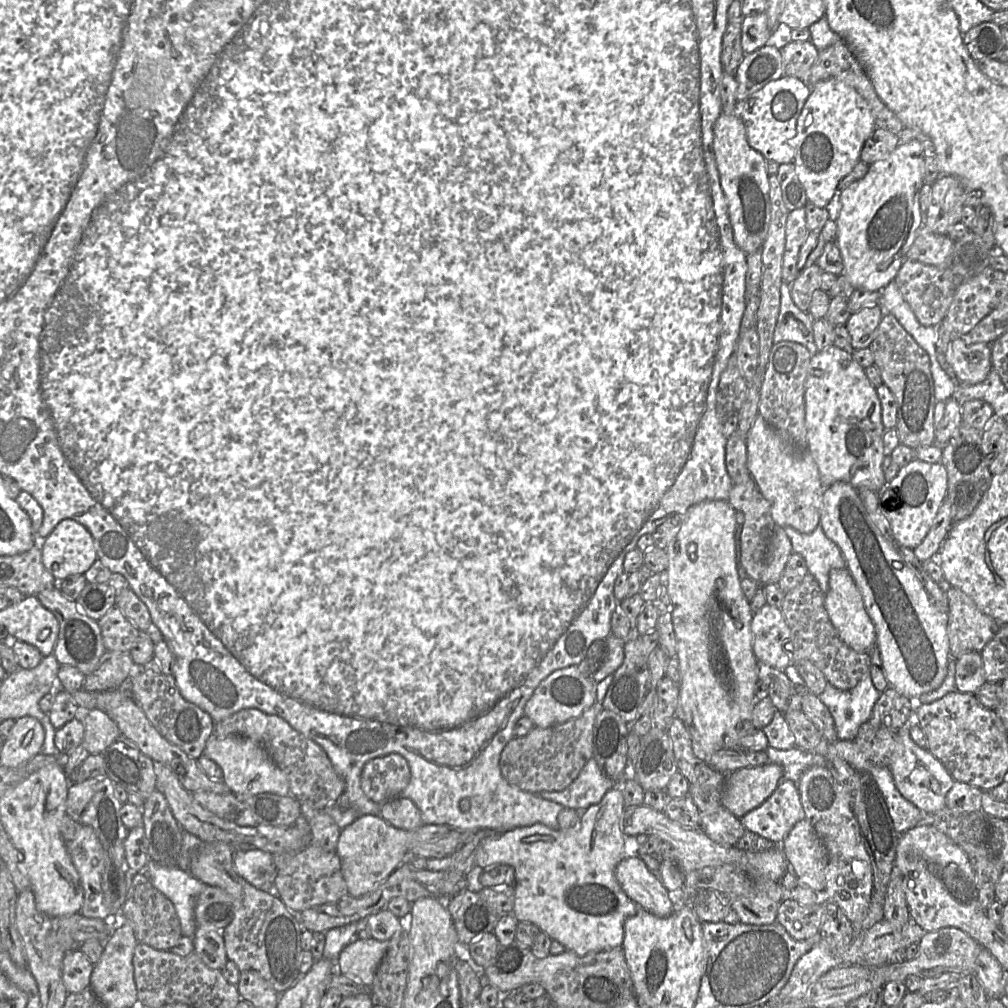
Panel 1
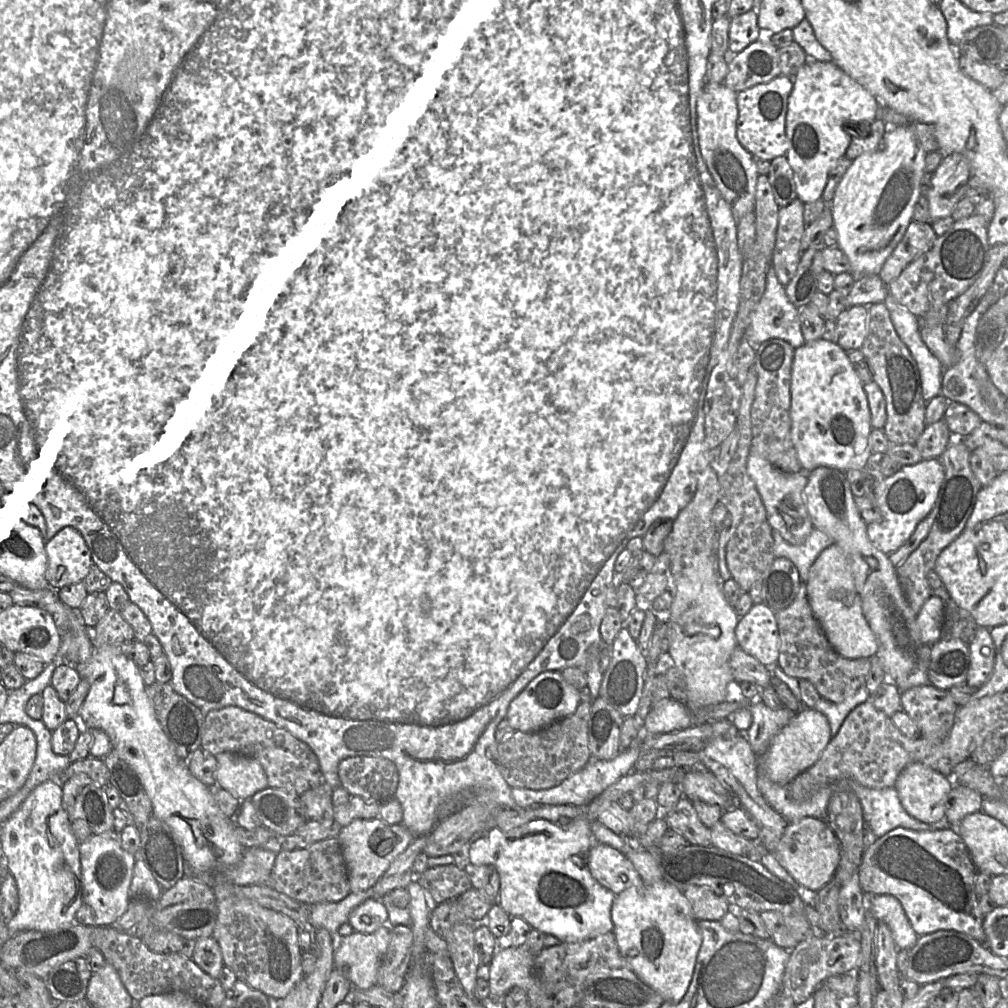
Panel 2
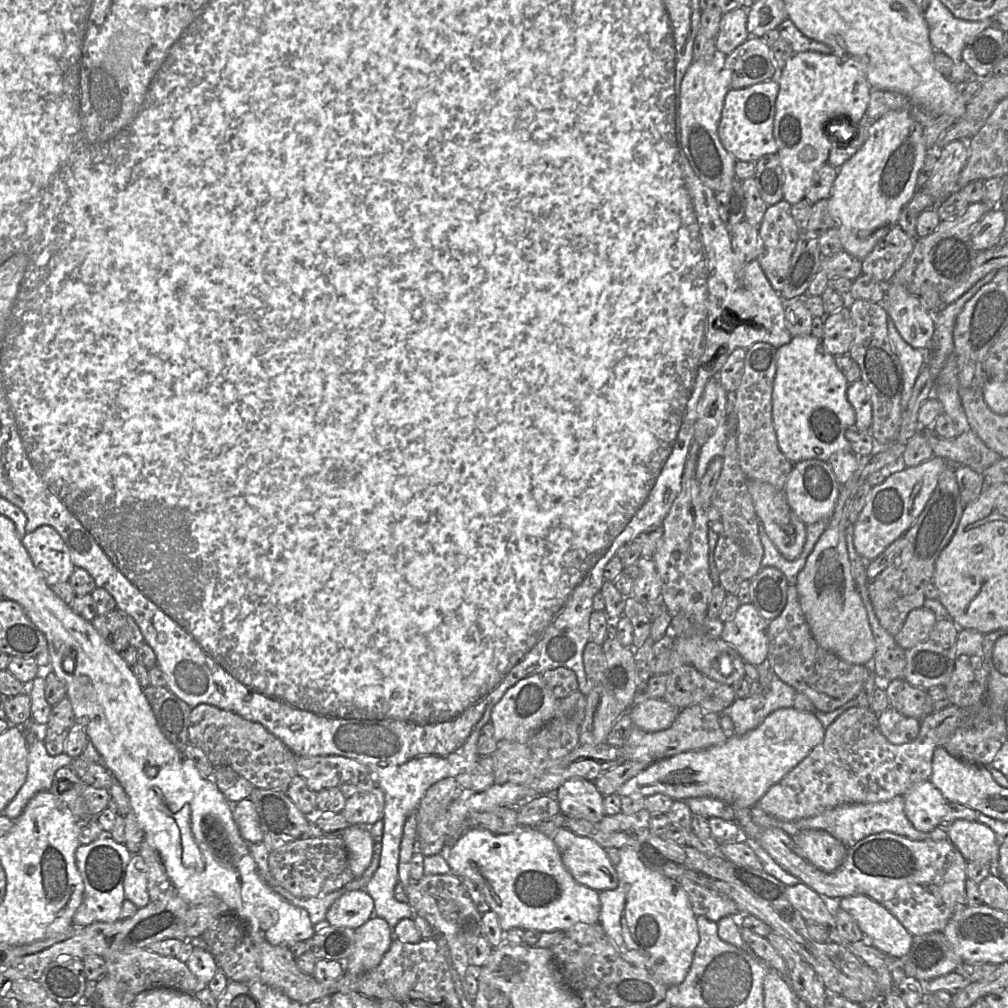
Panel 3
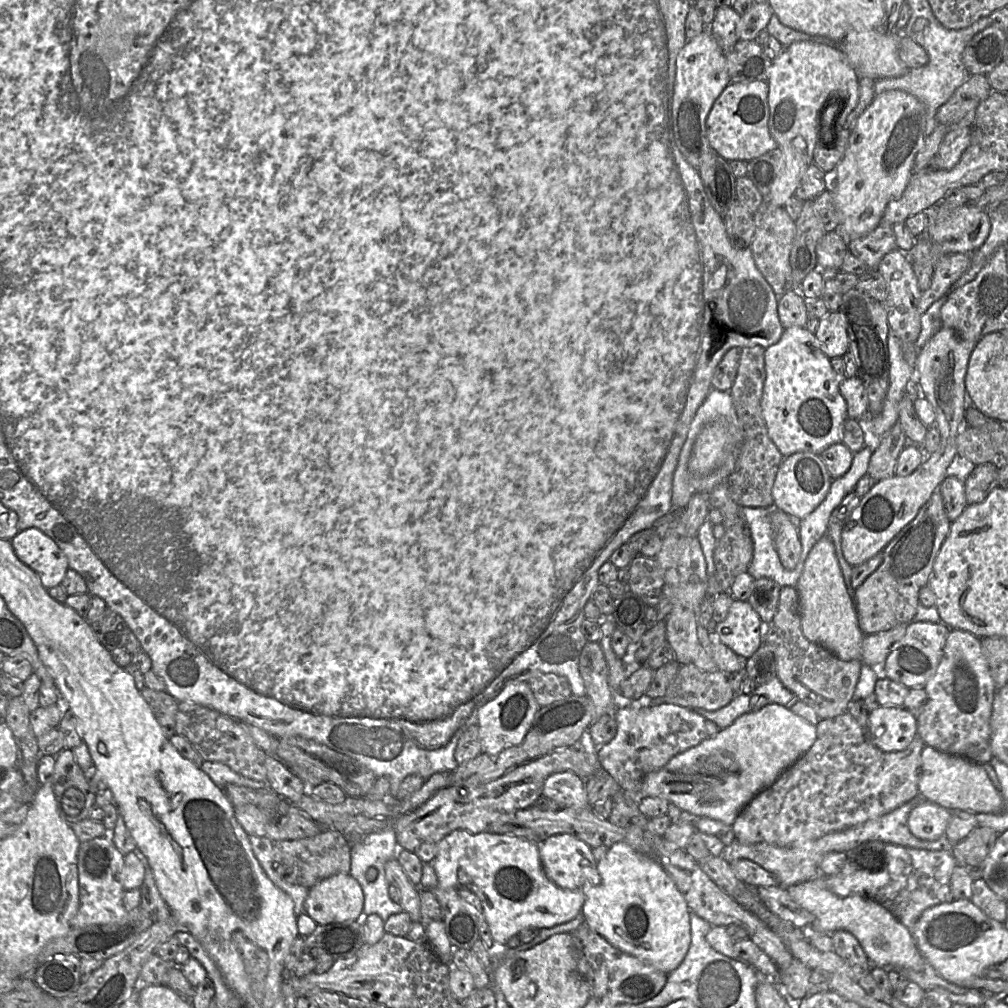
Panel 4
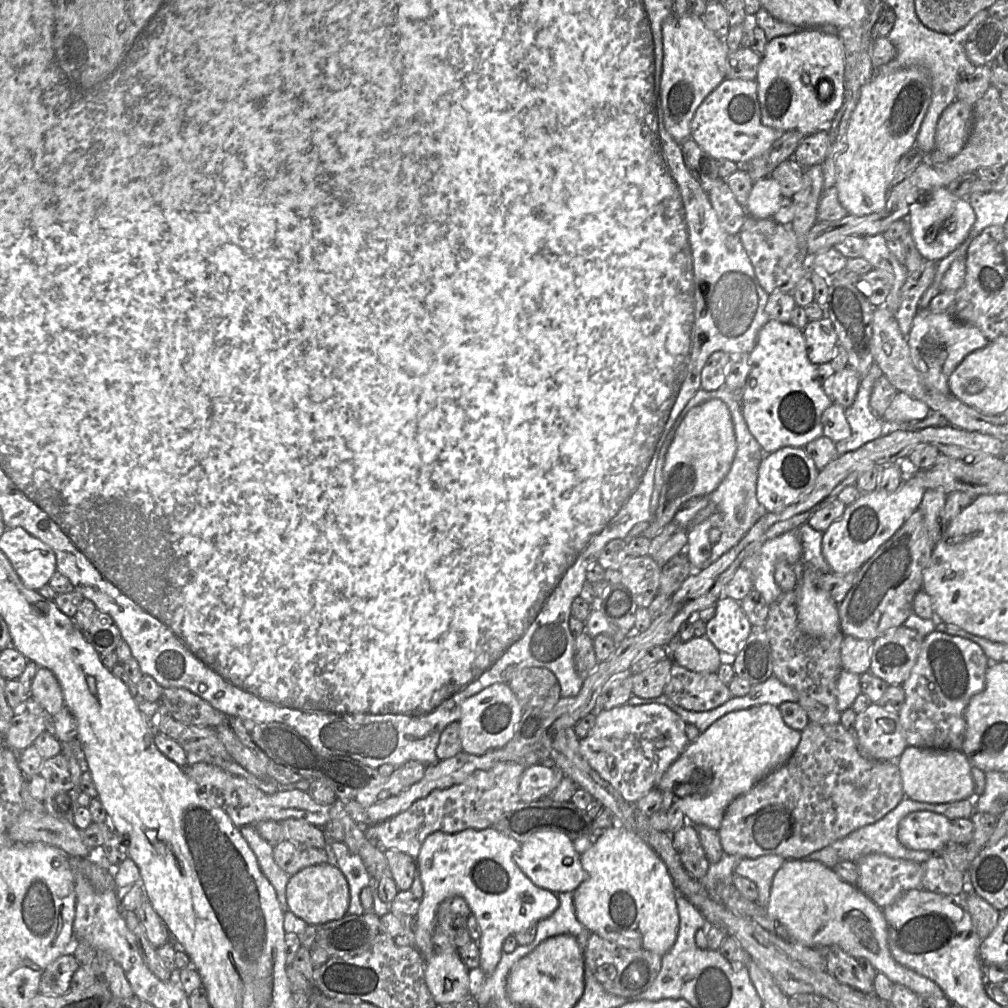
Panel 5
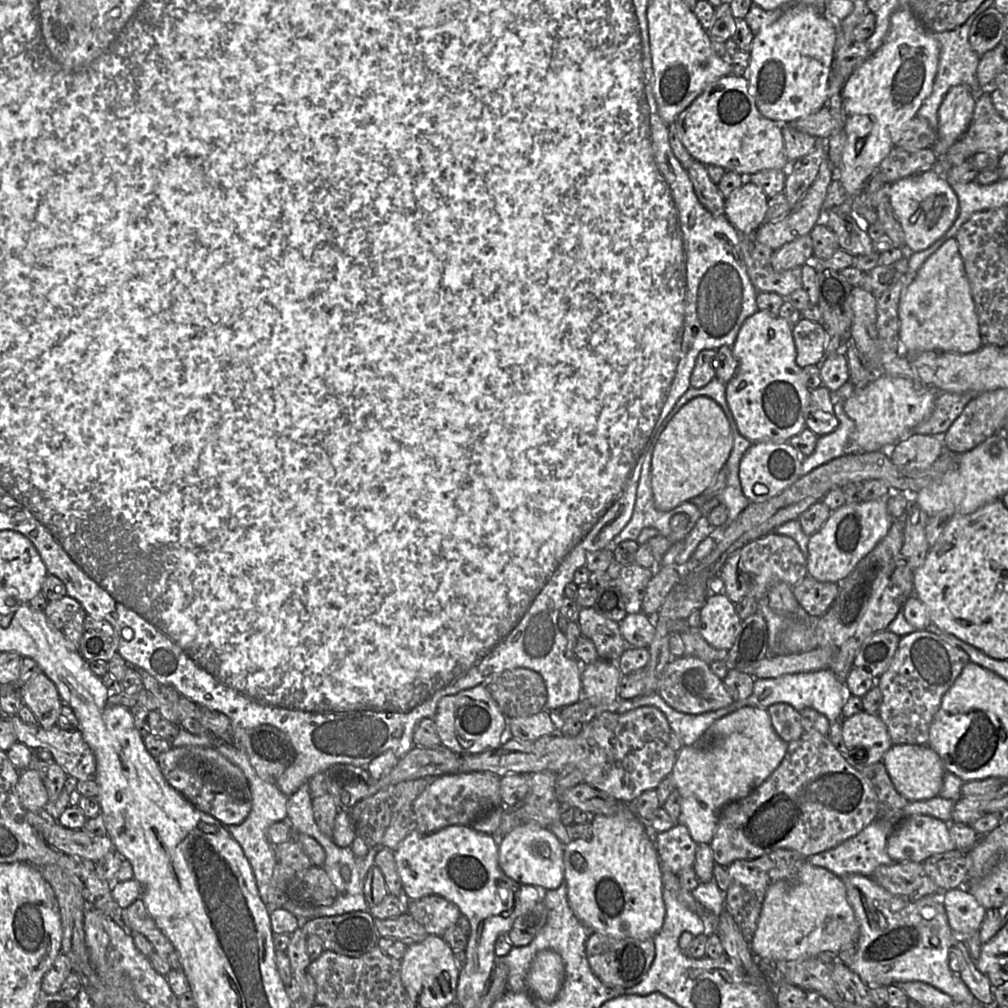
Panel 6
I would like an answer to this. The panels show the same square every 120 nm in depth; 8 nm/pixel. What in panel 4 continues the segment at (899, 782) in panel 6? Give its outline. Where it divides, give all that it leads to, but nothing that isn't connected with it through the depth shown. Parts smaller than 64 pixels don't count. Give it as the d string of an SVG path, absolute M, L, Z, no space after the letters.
M925 746L921 753L918 782L919 795L950 810L966 810L974 813L998 813L1004 807L1000 789L989 778L983 763L964 757L943 753Z

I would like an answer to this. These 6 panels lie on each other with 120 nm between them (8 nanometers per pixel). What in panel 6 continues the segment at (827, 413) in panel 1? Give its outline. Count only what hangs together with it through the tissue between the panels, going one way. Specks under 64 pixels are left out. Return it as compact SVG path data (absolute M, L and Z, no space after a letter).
M758 310L744 321L731 348L738 368L735 376L726 383L726 399L739 433L752 443L788 443L793 436L806 429L811 390L805 384L803 368L796 363L792 326L780 316Z

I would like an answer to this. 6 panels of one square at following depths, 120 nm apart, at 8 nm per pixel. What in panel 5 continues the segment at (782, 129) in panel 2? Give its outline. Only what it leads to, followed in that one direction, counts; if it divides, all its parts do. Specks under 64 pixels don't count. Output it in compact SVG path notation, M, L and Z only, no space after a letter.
M725 79L697 109L690 137L717 161L745 164L765 153L780 133L762 123L756 80Z

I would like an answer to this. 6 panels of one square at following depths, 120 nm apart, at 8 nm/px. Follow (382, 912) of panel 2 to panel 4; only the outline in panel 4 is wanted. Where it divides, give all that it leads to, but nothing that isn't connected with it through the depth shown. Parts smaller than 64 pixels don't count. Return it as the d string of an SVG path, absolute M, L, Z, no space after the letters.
M338 873L309 888L304 913L318 925L359 919L364 894L359 882L349 873Z

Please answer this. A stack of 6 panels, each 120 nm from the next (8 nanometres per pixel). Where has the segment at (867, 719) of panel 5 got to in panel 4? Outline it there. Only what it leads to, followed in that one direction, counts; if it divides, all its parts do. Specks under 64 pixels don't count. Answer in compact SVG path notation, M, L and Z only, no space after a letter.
M879 706L868 717L867 735L884 752L905 750L917 735L917 718L903 707Z

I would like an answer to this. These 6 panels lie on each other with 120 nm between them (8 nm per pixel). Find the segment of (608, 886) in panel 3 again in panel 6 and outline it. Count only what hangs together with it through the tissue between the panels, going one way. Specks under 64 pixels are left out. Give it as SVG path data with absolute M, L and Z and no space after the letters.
M521 825L498 839L498 864L516 882L556 889L564 882L564 845L548 830L538 825Z

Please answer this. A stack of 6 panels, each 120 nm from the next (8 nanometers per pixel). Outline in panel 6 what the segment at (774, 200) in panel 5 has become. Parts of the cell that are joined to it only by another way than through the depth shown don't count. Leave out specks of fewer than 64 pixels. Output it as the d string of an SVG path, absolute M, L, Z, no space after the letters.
M753 183L742 184L725 198L724 216L740 234L753 234L766 221L768 196Z

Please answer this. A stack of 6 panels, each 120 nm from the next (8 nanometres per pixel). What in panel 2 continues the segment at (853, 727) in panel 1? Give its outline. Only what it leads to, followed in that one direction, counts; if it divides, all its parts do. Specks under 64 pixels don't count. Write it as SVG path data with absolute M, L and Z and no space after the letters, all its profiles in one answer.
M862 685L855 694L848 697L841 703L834 703L827 699L820 698L815 703L815 710L823 714L829 723L831 735L835 736L847 715L858 705L869 701L871 695L867 688Z

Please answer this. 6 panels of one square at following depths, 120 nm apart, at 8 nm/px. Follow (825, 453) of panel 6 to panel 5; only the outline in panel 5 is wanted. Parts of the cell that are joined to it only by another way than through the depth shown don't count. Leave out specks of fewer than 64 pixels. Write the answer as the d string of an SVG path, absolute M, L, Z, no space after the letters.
M873 362L868 375L860 381L853 404L845 408L845 416L850 425L851 434L848 438L835 443L838 455L854 451L889 431L889 426L873 412L870 406L874 382L882 375L879 366Z

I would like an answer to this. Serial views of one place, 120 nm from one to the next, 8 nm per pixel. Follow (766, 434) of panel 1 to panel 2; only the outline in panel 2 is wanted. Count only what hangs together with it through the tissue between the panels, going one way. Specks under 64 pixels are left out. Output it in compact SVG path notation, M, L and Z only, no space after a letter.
M753 452L748 455L747 472L761 496L767 520L772 529L777 531L791 545L803 544L814 528L804 502L807 473L804 471L800 473L782 472Z

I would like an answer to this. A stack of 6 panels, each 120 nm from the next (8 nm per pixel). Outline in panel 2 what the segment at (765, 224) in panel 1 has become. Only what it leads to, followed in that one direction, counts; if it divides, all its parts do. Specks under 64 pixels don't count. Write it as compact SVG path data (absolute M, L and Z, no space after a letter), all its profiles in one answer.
M706 83L697 98L695 124L701 156L736 220L754 213L759 173L755 158L737 138L737 92L724 83Z

